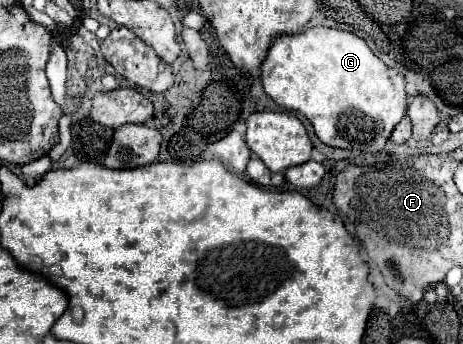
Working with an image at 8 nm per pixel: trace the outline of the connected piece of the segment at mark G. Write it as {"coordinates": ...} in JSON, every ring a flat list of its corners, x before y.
{"coordinates":[[307,28,293,36,281,36,273,42,261,66,261,80,265,92,283,108,303,114,315,128,317,138,333,148,363,150,365,154,379,154,393,128,405,118,407,92,405,78,385,66,359,36,335,28]]}

